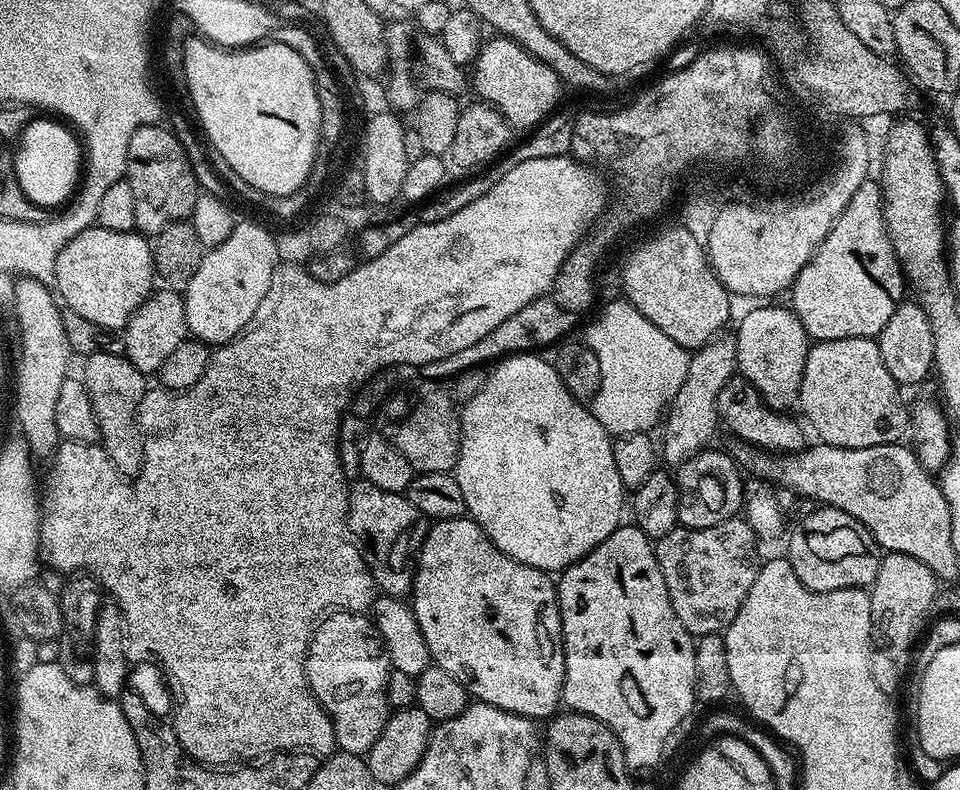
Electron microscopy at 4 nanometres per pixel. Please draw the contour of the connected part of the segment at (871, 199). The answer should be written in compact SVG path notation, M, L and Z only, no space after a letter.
M869 178L862 182L862 186L858 186L858 190L854 190L854 198L850 198L846 210L842 210L838 222L834 222L830 234L826 234L810 262L806 262L806 266L792 283L790 307L813 341L863 336L875 338L879 336L882 326L890 322L890 314L894 314L894 310L905 299L904 288L906 289L904 272L890 242L888 221L884 218L884 194L879 183Z

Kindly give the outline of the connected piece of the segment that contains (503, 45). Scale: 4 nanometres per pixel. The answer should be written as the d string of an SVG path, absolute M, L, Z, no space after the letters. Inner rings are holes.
M499 34L485 39L470 68L470 88L485 104L497 108L513 129L532 130L557 111L562 85L558 74L538 58L531 56L521 44ZM472 71L472 72L471 72Z

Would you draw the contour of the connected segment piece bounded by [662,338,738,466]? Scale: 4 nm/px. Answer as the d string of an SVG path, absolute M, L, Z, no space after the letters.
M717 338L702 347L695 349L688 357L688 369L686 370L686 378L682 382L682 386L678 390L674 403L667 409L666 419L663 421L664 428L664 444L662 440L662 460L671 466L679 466L687 462L690 458L694 458L694 454L705 451L709 447L708 444L712 440L712 435L716 432L716 424L721 423L720 412L716 409L718 406L718 394L722 390L722 386L726 386L726 382L730 382L732 376L737 375L736 366L736 341L735 339Z

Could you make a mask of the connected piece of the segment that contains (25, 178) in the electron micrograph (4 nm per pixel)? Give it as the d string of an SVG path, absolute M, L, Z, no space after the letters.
M60 122L25 125L20 133L14 156L13 177L23 193L43 208L61 207L75 193L82 174L82 144L77 135Z

